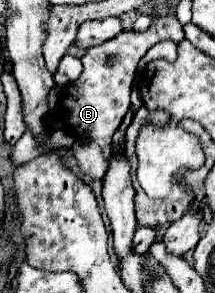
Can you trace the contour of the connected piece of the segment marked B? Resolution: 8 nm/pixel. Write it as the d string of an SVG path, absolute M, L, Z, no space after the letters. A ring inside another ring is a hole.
M157 16L145 32L127 30L107 40L105 44L89 48L85 56L81 58L83 62L81 76L65 88L65 94L61 98L65 128L73 130L75 138L81 142L93 142L105 136L113 136L123 116L129 110L129 94L131 94L131 86L135 80L137 62L145 56L145 52L153 44L161 40L173 40L175 44L179 44L183 38L185 38L183 26L179 24L175 16ZM109 56L115 56L115 66L105 66L105 60Z

